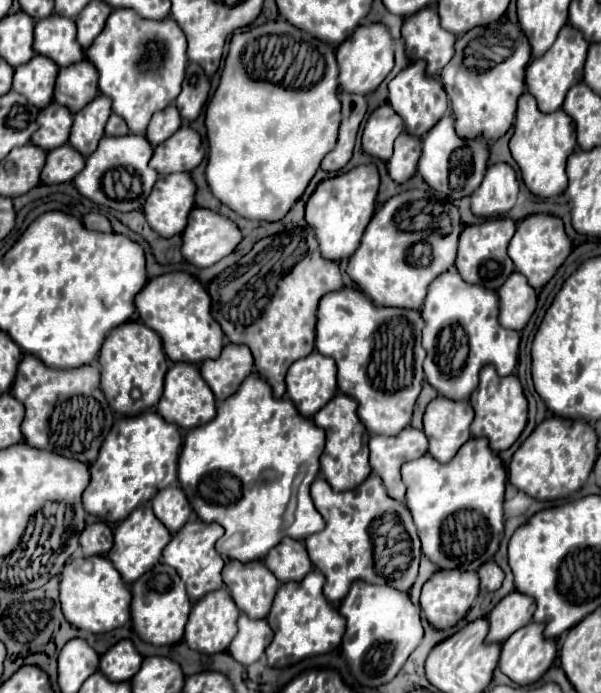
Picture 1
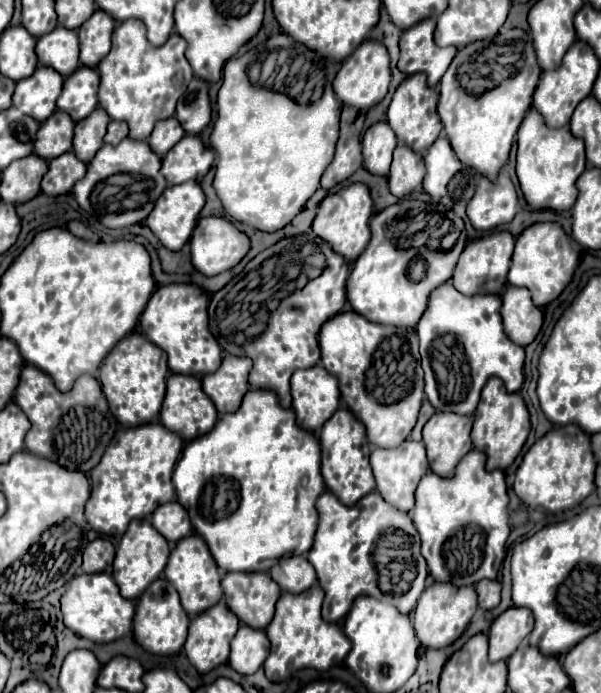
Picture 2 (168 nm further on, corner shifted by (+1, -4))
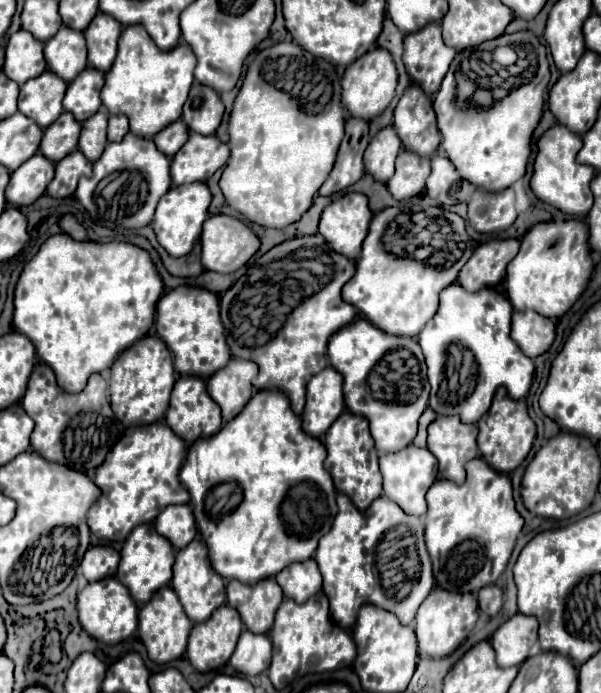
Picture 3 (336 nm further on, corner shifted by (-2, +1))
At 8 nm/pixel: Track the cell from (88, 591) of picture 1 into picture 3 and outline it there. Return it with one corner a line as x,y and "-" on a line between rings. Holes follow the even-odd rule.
102,578
90,582
82,592
78,592
76,610
82,628
86,628
90,636
104,644
118,644
137,630
138,606
134,604
134,600
130,600
130,592
126,592
126,586
120,584
116,578

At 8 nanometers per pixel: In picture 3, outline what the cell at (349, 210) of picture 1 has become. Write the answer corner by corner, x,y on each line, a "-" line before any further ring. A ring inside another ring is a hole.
360,192
344,194
322,212
320,234
334,252
342,252
346,258
356,260
368,234
370,220
372,212
368,208
368,198

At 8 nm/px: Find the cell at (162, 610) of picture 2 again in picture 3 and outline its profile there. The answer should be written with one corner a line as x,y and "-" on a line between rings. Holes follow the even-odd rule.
170,586
160,588
158,592
154,592
150,602
146,602
140,608
140,614
138,614
138,636
144,642
146,650
148,650
148,658
152,662
156,662
156,664
166,664
166,662
170,662
174,658
180,658
184,654
186,636
190,634
190,628
192,628
192,622
186,616
176,592

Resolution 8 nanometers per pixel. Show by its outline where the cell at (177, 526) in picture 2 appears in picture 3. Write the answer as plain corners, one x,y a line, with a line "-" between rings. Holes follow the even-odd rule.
188,504
166,506
156,516
154,526
156,526
158,532
162,532
162,536
166,536
170,540
170,544
174,544
176,550
190,544
190,540
194,540
196,532
198,532
196,524
194,524
194,516
192,516

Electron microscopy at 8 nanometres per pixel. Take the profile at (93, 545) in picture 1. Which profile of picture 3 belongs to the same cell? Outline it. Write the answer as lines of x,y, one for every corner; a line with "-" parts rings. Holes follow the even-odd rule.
92,546
84,554
84,560
80,562
82,572
88,582
114,576
120,562
120,554
112,546

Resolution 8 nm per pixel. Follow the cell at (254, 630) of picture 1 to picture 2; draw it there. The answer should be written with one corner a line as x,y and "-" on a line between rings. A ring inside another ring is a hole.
247,625
239,627
239,633
231,641
229,665
241,675
253,675
269,653
269,641
265,631
251,629

